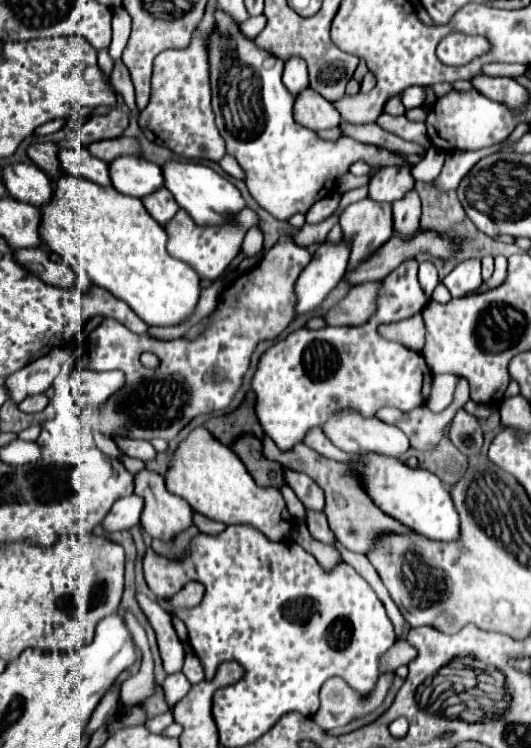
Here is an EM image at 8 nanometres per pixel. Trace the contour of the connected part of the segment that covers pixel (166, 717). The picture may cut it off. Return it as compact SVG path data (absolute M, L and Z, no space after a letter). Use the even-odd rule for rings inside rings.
M167 712L167 714L163 714L163 716L155 716L153 720L147 720L145 724L149 726L151 732L163 732L169 724L173 724L173 714Z

